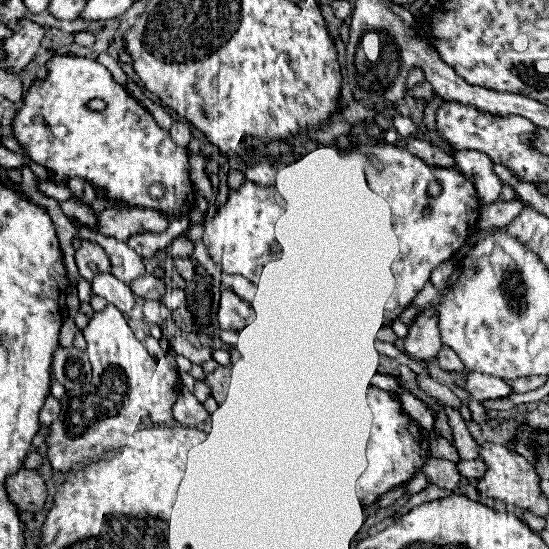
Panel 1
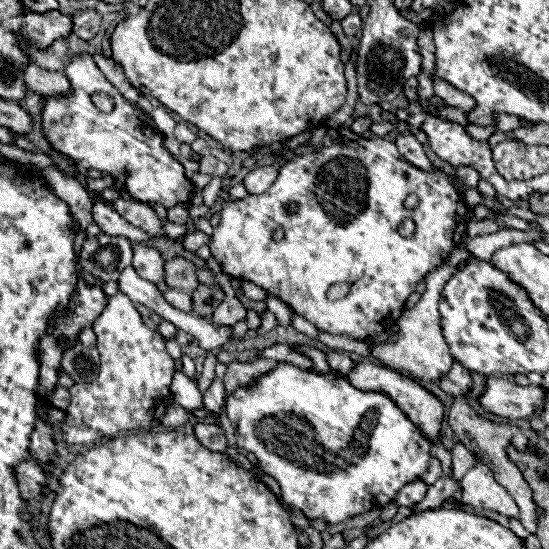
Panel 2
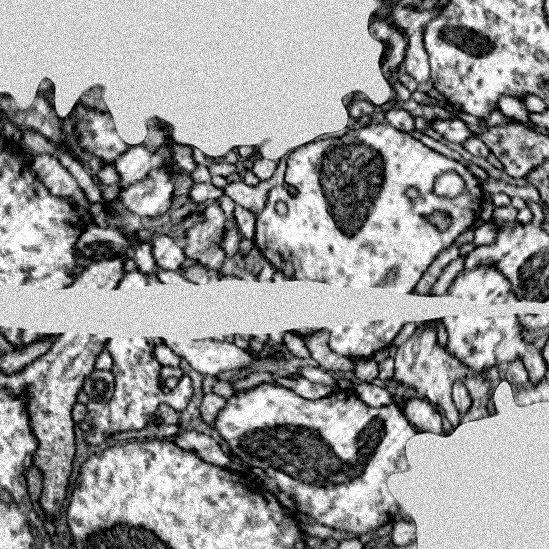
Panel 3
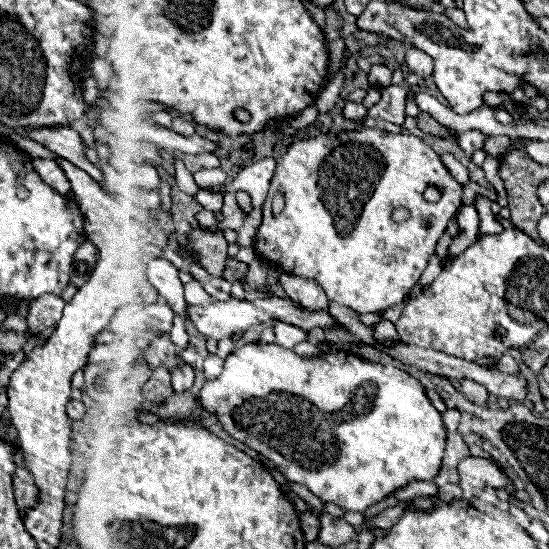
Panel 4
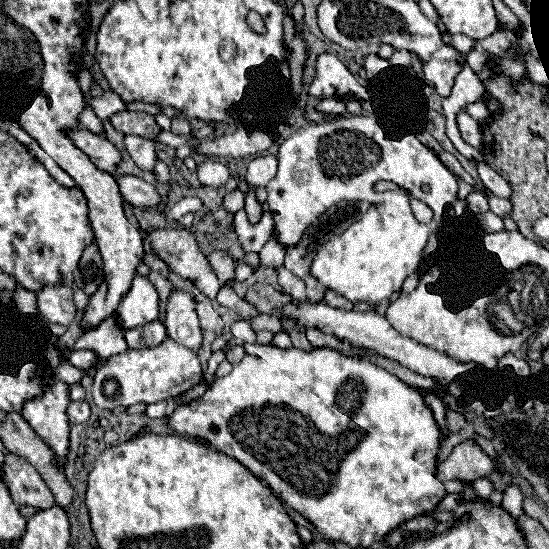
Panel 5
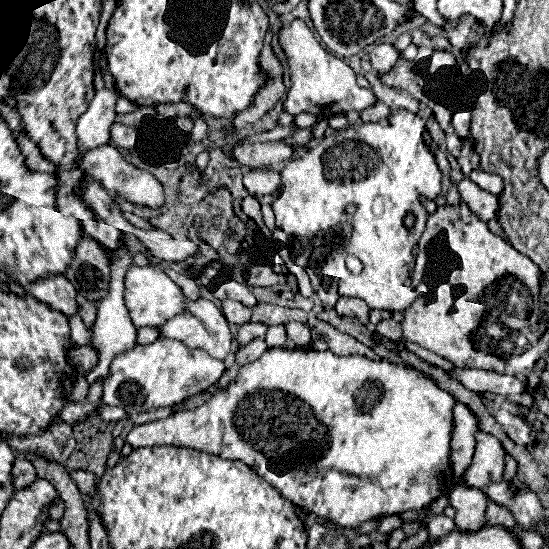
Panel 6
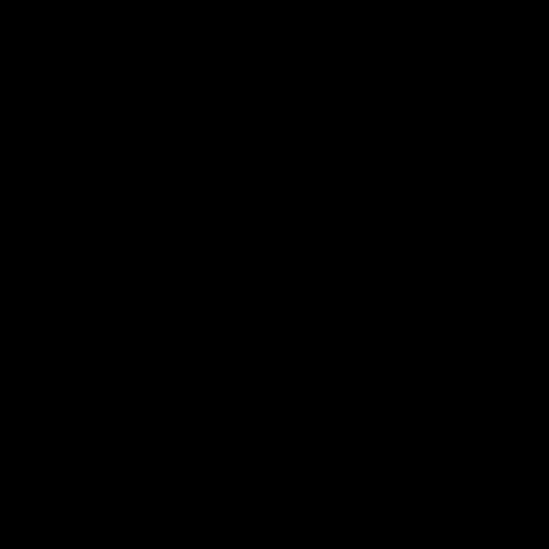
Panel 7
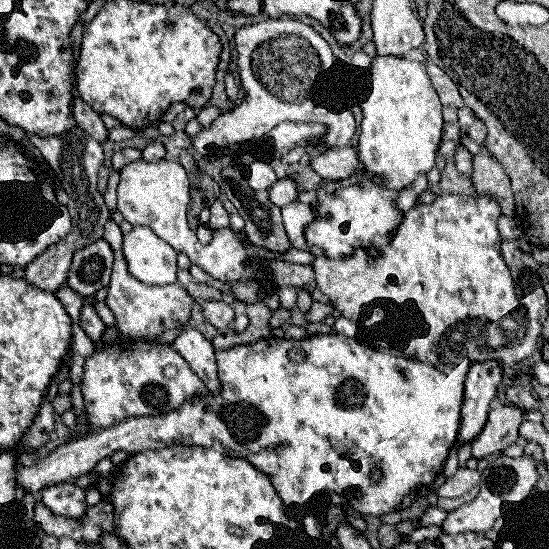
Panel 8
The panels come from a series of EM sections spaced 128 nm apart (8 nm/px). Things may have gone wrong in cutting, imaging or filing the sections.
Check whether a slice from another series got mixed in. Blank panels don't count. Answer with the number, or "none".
none

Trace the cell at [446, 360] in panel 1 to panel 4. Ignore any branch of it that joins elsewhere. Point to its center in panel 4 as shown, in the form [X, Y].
[477, 394]

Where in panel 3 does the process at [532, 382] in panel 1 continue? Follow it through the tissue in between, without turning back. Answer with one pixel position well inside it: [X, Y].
[516, 373]

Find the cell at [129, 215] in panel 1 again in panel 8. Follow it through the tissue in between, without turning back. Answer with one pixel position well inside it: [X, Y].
[283, 194]

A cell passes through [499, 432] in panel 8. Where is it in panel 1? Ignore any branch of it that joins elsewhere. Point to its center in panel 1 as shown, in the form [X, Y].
[511, 480]

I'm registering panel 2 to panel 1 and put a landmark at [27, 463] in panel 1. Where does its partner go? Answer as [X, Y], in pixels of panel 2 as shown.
[27, 450]

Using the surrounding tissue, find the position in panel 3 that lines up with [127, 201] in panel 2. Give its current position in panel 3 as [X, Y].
[133, 193]

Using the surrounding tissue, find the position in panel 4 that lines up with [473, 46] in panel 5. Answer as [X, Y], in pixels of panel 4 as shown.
[493, 44]

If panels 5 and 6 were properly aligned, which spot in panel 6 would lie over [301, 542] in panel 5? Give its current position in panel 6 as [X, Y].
[294, 526]

